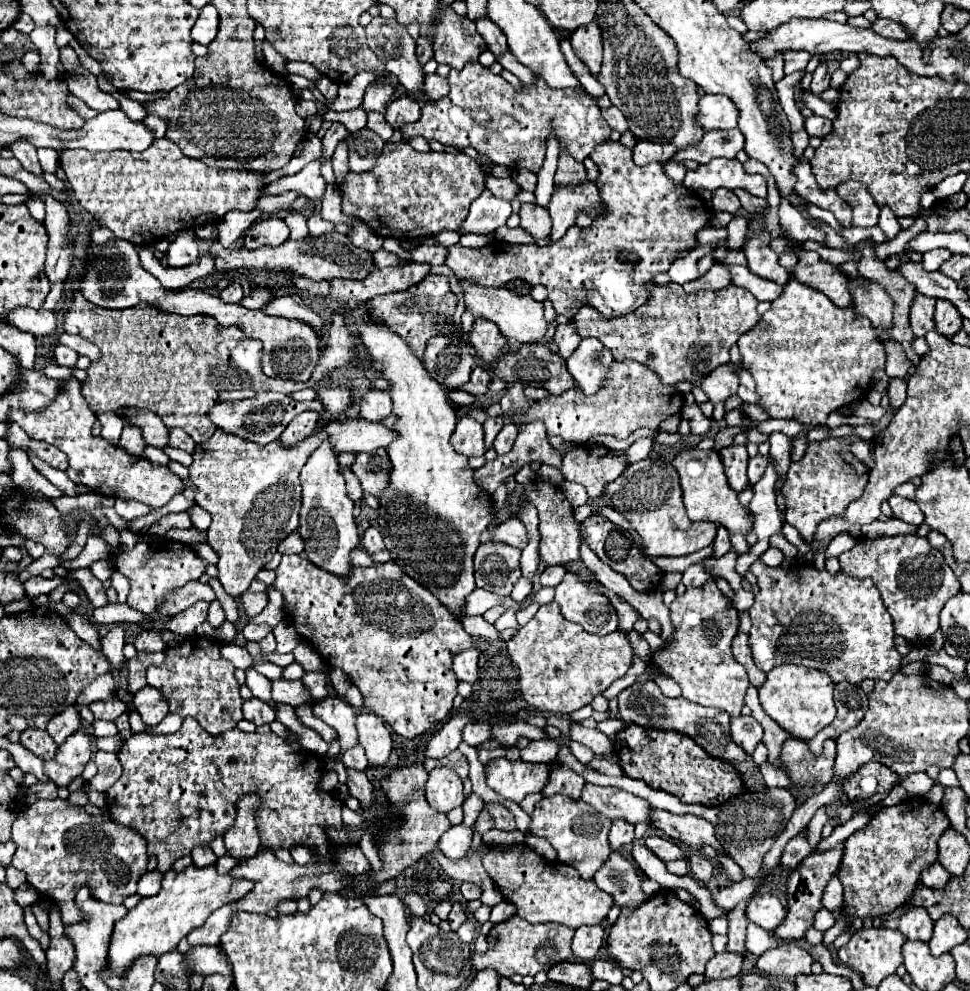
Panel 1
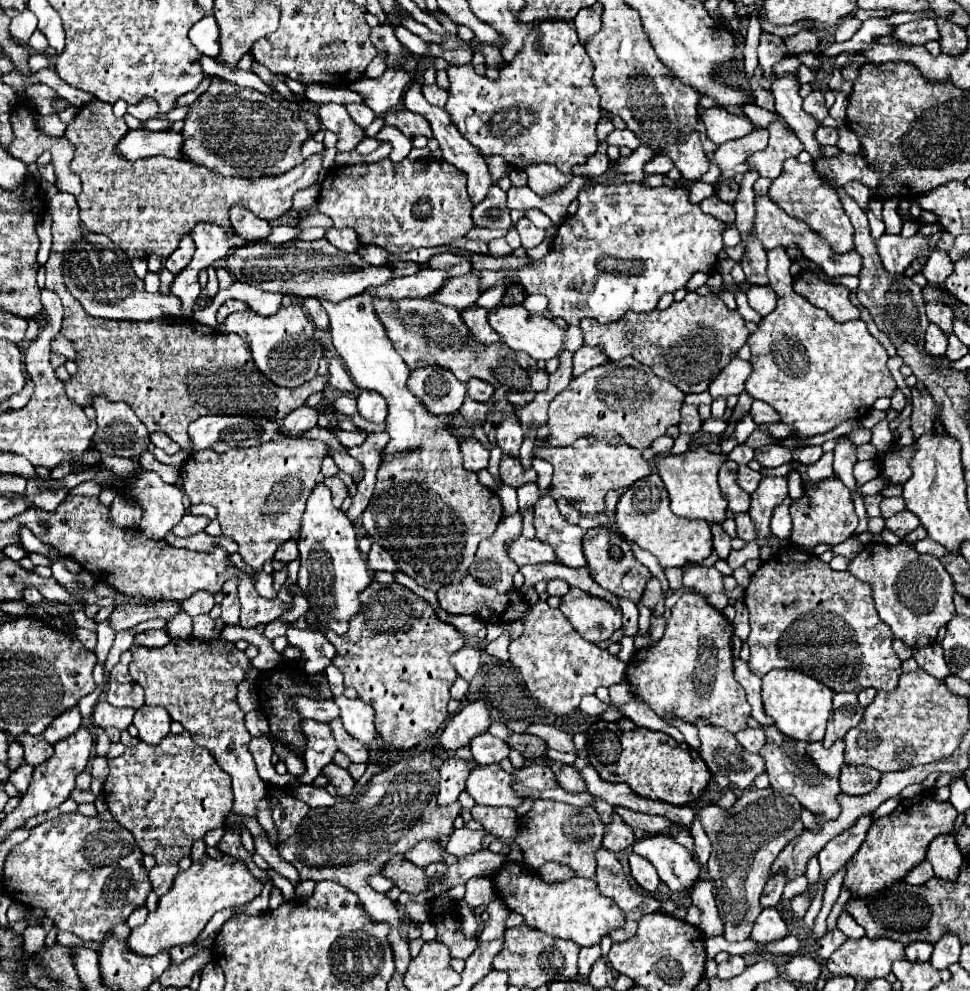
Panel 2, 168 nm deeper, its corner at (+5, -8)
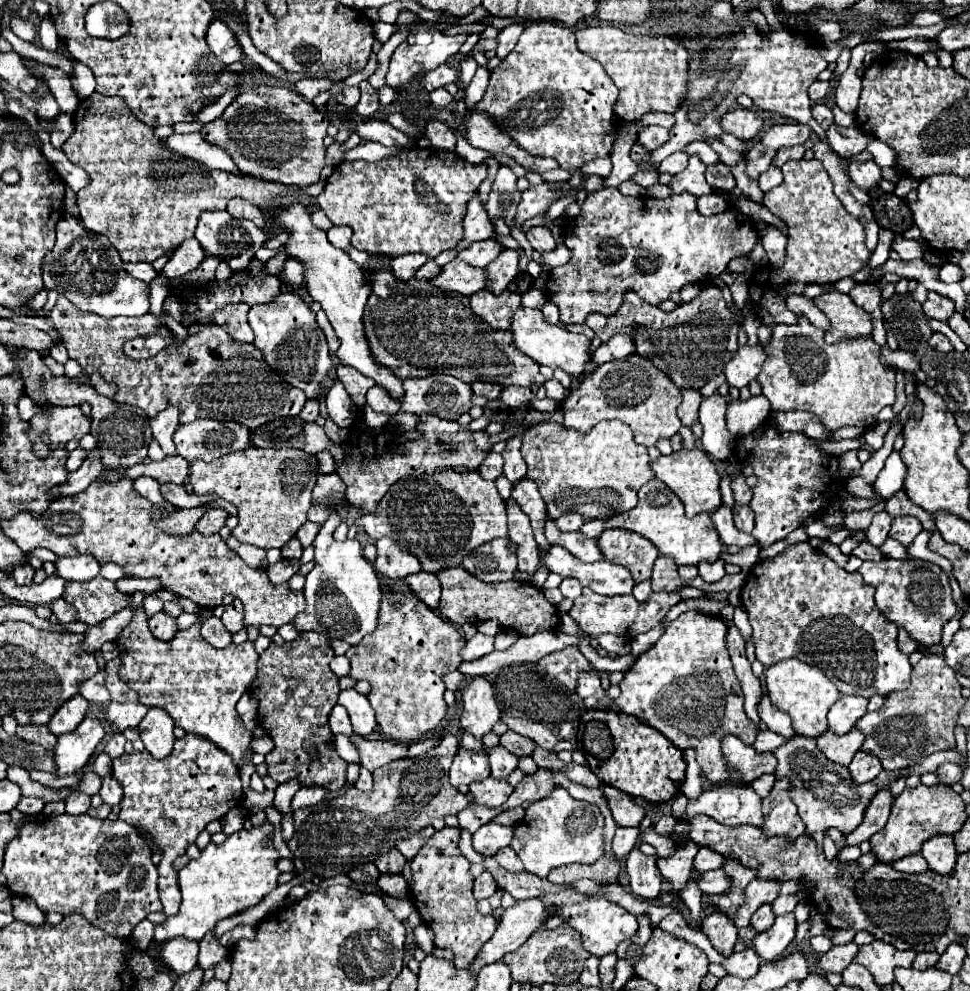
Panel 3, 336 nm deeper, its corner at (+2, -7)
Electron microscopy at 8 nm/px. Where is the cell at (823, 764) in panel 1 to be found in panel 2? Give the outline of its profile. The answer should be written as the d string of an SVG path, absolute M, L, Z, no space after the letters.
M837 740L831 748L823 748L821 742L813 742L807 746L809 758L813 758L813 764L825 772L829 778L837 778L839 770L843 766L843 740Z

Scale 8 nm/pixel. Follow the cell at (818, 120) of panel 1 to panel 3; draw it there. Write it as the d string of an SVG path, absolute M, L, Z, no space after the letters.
M832 125L826 131L826 135L828 135L830 147L844 159L850 159L850 157L862 153L868 147L868 143L874 139L870 133L864 133L858 127L844 129L844 127L838 127L838 125Z

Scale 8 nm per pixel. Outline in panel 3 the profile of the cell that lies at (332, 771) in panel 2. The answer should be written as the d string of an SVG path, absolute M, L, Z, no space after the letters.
M308 631L300 633L296 641L278 646L271 642L258 659L258 675L250 685L250 693L258 699L258 725L272 737L274 749L266 755L268 775L278 783L286 783L290 779L298 779L302 787L324 787L328 791L340 791L346 785L346 767L348 763L336 753L332 747L334 733L328 727L328 715L338 701L340 685L338 677L330 671L330 661L334 657L334 649L330 639L320 633Z

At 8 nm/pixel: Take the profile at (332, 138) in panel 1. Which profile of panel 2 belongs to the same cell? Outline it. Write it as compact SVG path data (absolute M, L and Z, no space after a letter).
M93 100L91 104L79 108L77 118L73 124L67 126L65 136L69 142L75 146L75 158L71 160L71 170L81 178L81 194L77 196L79 204L79 216L81 222L89 232L99 232L105 234L111 242L121 246L121 250L129 258L145 258L151 254L157 254L161 258L167 258L175 248L179 246L179 240L193 230L197 222L213 222L217 226L225 226L227 230L231 228L229 222L229 210L233 206L245 206L251 210L257 218L263 220L277 220L283 212L291 208L291 198L295 192L305 190L317 182L319 170L321 170L321 160L323 152L317 152L309 158L303 160L303 164L295 166L293 170L281 174L281 176L261 176L261 178L231 178L231 176L221 176L205 170L203 166L197 166L189 160L171 160L165 156L153 156L153 158L143 158L137 162L129 162L117 154L117 142L127 133L129 128L123 118L117 118L113 114L113 106L101 100Z

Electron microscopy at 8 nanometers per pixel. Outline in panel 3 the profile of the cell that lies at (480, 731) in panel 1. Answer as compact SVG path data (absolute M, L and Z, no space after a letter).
M496 745L486 751L488 751L494 779L508 779L508 775L518 767L518 757L512 755L510 751L506 751L502 745Z

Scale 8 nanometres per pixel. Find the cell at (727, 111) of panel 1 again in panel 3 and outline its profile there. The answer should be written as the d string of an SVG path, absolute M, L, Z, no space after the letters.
M734 109L722 117L722 129L726 133L736 135L742 141L754 139L764 125L764 117L756 111L748 109Z

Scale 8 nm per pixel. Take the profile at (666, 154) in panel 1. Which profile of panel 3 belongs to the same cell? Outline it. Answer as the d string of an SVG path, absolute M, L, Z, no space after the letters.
M674 153L672 157L666 157L666 159L660 163L658 171L660 171L660 173L676 175L676 173L684 171L686 165L688 165L688 155L686 155L686 153Z

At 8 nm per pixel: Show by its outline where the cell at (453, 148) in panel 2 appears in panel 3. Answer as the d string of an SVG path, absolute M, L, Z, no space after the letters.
M474 195L474 199L468 203L468 213L464 217L464 237L462 241L458 243L456 251L462 251L462 249L468 249L470 243L476 243L476 241L486 241L494 235L494 227L480 203L480 197Z

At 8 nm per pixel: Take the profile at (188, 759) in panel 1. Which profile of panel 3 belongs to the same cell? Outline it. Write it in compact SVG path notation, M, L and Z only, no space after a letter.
M186 733L182 739L176 739L172 755L168 755L162 761L154 759L146 751L144 753L124 753L122 757L112 761L112 775L120 781L120 785L124 789L124 799L120 803L118 817L126 823L144 827L152 835L156 845L162 847L162 861L158 865L160 901L164 905L166 917L176 915L180 909L182 897L180 897L180 889L178 889L178 873L172 869L172 861L186 853L186 847L190 843L194 843L198 833L204 831L204 827L210 821L222 819L232 807L242 805L244 794L239 770L230 755L224 753L224 749L216 749L216 745L212 745L212 741L204 741L204 737L196 737L192 733Z

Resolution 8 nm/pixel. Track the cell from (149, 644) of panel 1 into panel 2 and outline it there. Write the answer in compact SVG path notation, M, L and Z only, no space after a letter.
M147 630L135 636L135 644L145 646L145 648L161 648L169 642L169 634L165 630Z

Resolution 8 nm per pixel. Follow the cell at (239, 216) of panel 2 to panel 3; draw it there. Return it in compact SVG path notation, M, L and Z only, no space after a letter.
M240 197L228 201L228 213L236 219L250 219L258 227L264 227L264 223L266 223L262 211L256 205L252 205L250 201L244 201Z

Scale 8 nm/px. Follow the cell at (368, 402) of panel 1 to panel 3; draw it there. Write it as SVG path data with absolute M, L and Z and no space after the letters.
M374 385L366 393L366 403L376 411L376 413L386 413L386 415L396 415L400 411L400 401L392 401L388 397L386 389L380 389L380 385Z

